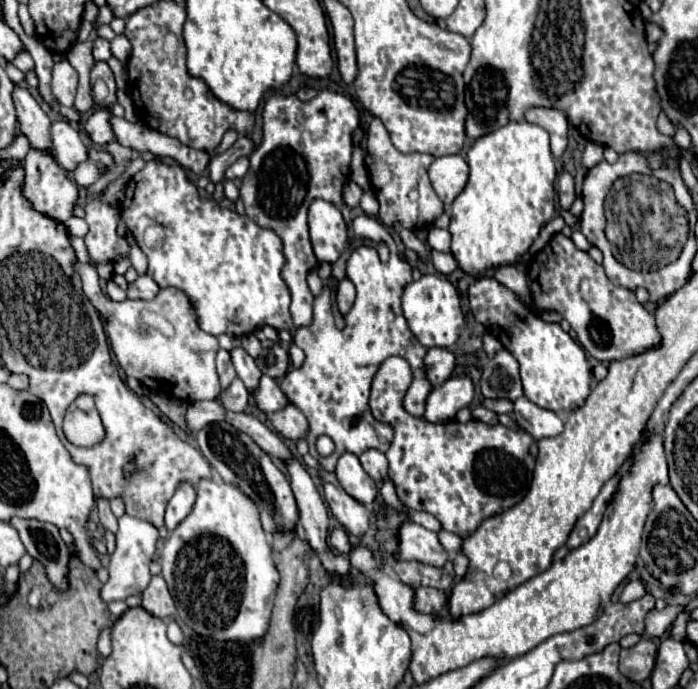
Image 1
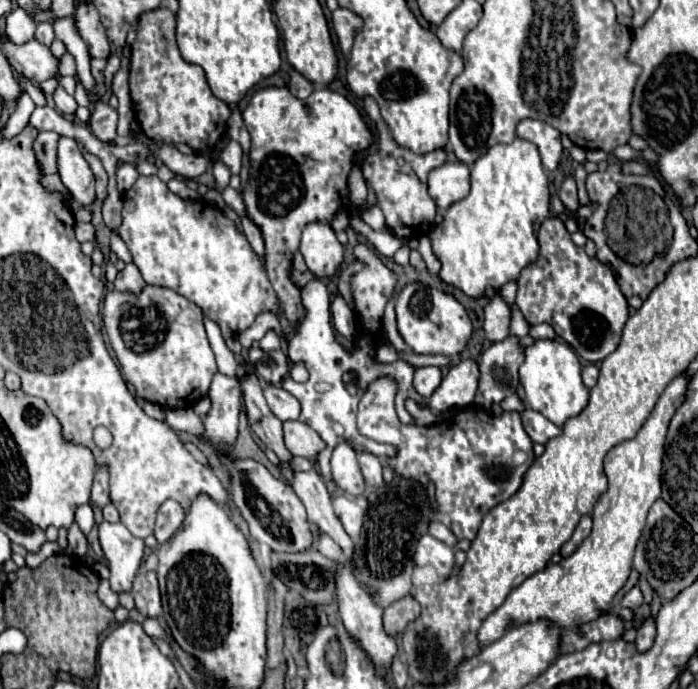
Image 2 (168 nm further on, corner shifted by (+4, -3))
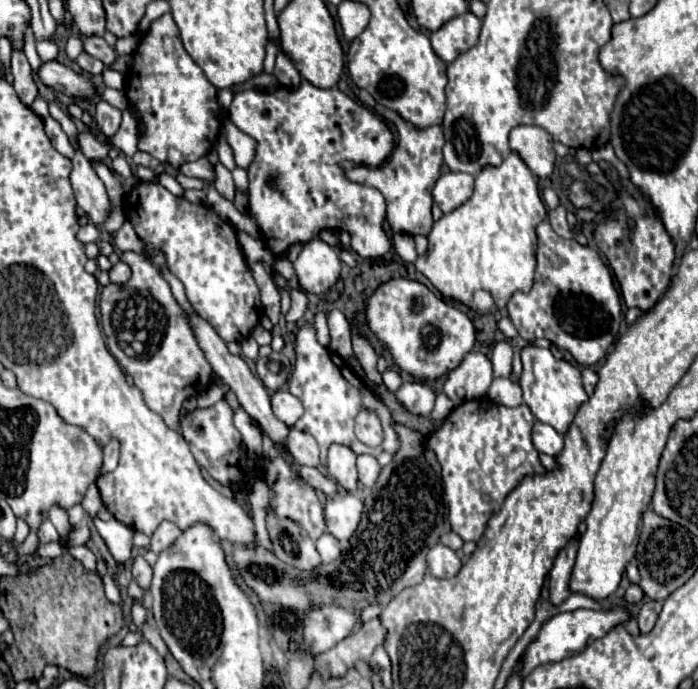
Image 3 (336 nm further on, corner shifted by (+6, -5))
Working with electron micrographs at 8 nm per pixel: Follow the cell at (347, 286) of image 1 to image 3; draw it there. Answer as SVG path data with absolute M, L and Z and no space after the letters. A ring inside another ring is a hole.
M340 310L328 312L328 328L330 328L330 350L340 354L342 358L352 356L352 342L350 342L350 324Z

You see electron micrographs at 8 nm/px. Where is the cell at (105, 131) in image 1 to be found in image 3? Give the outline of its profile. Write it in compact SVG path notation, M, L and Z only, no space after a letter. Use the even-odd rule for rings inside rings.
M100 100L96 104L96 114L94 114L94 122L96 122L96 128L106 136L106 138L112 138L118 128L120 128L120 120L122 120L122 112L114 106L110 106L108 102Z

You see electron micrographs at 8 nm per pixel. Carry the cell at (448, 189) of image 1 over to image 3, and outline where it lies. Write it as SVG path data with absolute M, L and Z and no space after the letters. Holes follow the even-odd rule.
M444 172L432 188L432 198L444 214L464 204L474 188L474 176L464 172Z

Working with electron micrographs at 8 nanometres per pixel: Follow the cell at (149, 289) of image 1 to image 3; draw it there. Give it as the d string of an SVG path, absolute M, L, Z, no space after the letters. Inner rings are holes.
M118 262L118 264L112 266L112 270L110 270L110 282L112 282L112 284L118 284L118 286L126 284L126 282L130 280L130 276L132 276L132 270L130 270L128 264L124 264L124 262Z

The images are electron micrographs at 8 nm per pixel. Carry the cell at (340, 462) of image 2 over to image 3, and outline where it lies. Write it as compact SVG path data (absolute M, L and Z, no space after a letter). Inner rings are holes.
M332 444L328 450L328 474L334 478L344 490L354 492L358 486L356 472L356 454L342 444Z

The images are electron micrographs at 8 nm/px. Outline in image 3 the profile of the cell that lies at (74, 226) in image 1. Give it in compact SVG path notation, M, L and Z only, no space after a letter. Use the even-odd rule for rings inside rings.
M88 222L86 226L82 226L80 230L78 230L78 240L80 242L84 242L84 244L88 244L88 242L96 242L98 240L98 230L96 230L96 226L92 224L92 222Z

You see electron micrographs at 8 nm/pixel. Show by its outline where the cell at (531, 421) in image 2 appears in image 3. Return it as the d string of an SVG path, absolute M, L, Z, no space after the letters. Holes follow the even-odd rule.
M536 420L534 428L532 428L532 442L536 446L538 452L550 454L550 456L558 456L564 448L564 436L558 434L552 426Z

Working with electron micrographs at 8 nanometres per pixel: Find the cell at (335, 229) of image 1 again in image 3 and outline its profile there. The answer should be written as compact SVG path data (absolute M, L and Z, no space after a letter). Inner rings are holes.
M314 238L304 244L294 270L302 290L322 294L326 292L340 276L340 258L336 250L320 238Z

